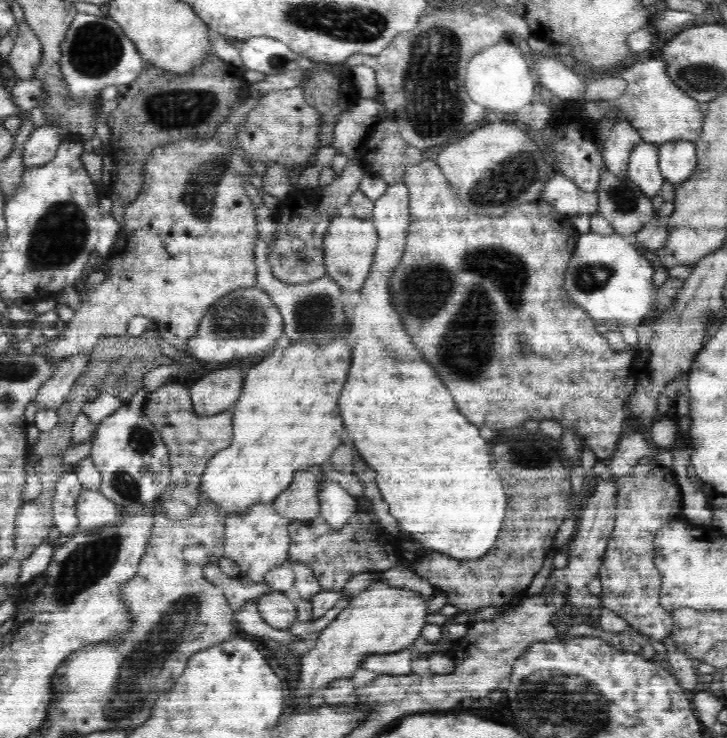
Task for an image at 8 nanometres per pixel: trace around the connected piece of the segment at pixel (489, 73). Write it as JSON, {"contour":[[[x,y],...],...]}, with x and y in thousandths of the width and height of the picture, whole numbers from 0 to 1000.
{"contour":[[[697,49],[655,72],[642,87],[641,119],[649,137],[674,149],[710,152],[739,131],[739,111],[730,100],[729,87],[718,73],[710,54]]]}

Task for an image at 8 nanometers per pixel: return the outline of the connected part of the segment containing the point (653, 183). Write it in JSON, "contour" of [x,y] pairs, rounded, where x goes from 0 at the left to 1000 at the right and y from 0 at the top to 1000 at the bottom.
{"contour":[[[880,191],[865,214],[862,240],[894,270],[906,263],[915,247],[906,229],[905,202],[900,195]]]}

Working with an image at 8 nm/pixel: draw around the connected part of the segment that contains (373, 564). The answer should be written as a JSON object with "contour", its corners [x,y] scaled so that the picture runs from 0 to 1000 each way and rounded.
{"contour":[[[497,678],[492,695],[470,715],[457,715],[442,701],[402,706],[396,713],[399,743],[393,762],[414,762],[429,772],[442,799],[466,801],[477,786],[498,775],[528,775],[549,764],[547,745],[531,748],[531,743],[514,743],[509,734],[520,734],[521,715],[508,687]]]}

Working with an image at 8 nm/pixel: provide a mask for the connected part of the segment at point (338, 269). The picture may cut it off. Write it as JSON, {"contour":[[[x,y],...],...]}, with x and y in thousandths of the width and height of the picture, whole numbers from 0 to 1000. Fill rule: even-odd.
{"contour":[[[468,290],[464,294],[457,294],[453,301],[451,314],[447,314],[444,325],[450,371],[472,392],[484,396],[494,394],[506,377],[520,324],[513,297],[473,294]]]}

